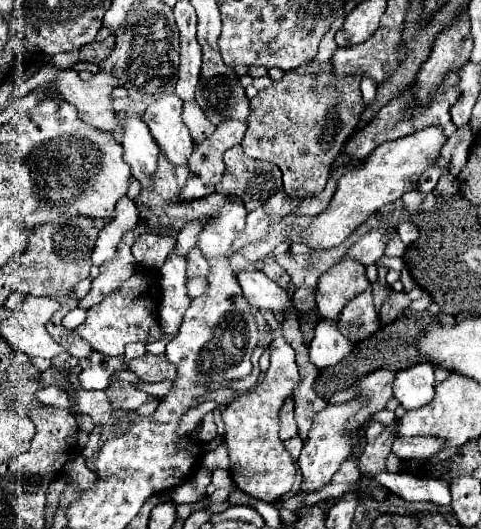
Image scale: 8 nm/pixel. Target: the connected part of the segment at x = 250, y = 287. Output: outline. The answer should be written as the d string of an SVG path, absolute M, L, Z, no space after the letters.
M241 269L237 273L237 281L243 289L243 297L255 309L277 309L285 313L293 303L287 291L281 289L275 281L271 281L263 271Z

